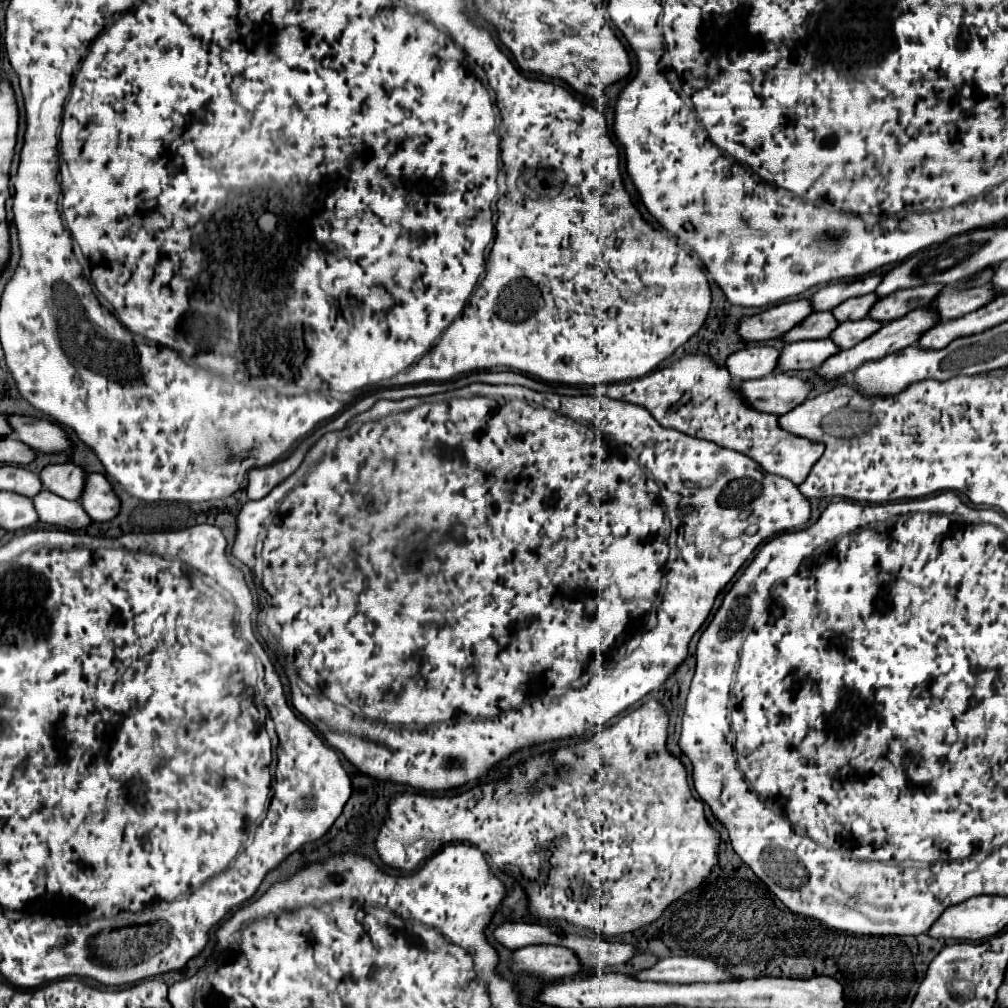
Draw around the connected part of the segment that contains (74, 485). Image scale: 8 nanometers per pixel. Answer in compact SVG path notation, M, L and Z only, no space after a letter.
M65 463L65 465L47 465L39 477L47 491L63 499L77 499L83 489L85 475L87 473L81 467Z

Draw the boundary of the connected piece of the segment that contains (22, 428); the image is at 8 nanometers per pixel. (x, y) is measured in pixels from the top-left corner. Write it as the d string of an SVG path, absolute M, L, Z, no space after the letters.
M9 415L9 425L13 429L13 437L17 437L33 451L53 453L53 451L65 451L71 447L65 431L55 423L51 423L49 419Z

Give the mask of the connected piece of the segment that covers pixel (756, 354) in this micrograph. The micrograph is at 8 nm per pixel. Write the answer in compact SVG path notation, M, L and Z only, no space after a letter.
M751 347L735 351L727 357L725 369L733 379L757 379L773 373L779 359L779 351L775 347Z

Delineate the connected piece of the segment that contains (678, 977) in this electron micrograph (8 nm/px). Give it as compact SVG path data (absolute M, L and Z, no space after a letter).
M667 957L659 959L651 969L633 975L641 981L669 981L669 983L697 983L697 981L727 981L731 975L717 963L701 957Z

